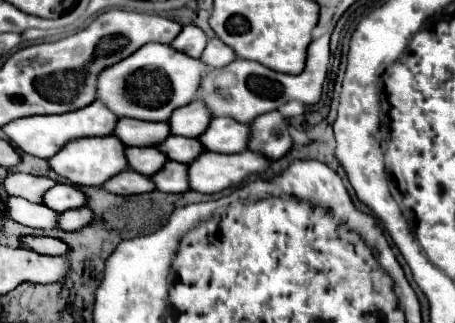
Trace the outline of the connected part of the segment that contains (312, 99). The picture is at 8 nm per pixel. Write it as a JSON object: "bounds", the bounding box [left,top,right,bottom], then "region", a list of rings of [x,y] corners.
{"bounds":[198,31,330,123],"region":[[[326,31],[322,37],[310,43],[306,67],[300,75],[284,75],[256,61],[244,61],[244,59],[236,59],[220,69],[210,69],[200,81],[198,101],[204,103],[204,107],[212,113],[212,117],[232,117],[234,121],[240,123],[250,123],[256,115],[274,111],[292,99],[304,105],[314,105],[320,99],[322,83],[326,77],[326,67],[330,59],[328,43],[330,43],[330,31]]]}

